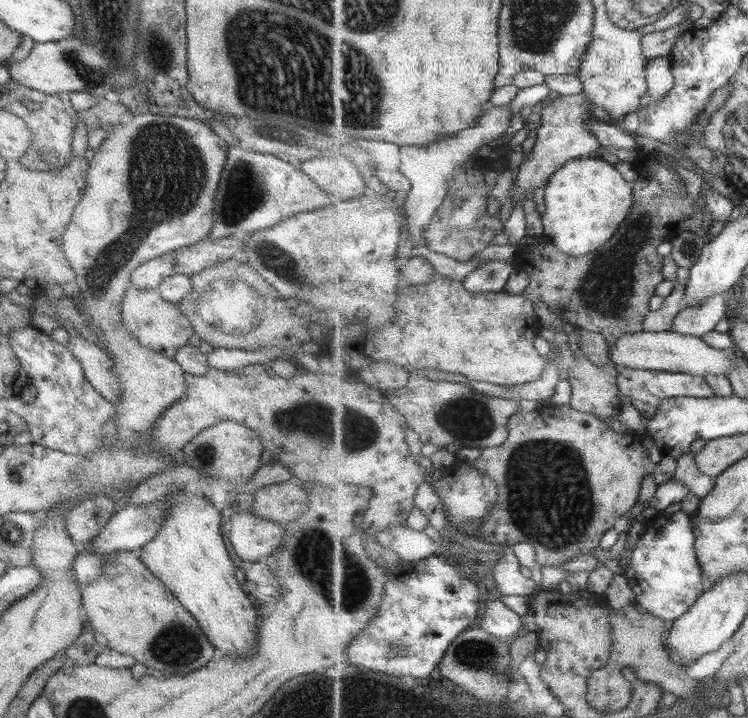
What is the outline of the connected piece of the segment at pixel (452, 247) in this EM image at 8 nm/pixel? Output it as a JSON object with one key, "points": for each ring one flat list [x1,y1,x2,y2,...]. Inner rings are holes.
{"points":[[507,144,490,148,481,147,474,158,460,168,452,182,452,190,438,209,431,223,424,229,424,242,429,250,440,252,461,263,471,261,477,254,489,246,493,236,503,233,505,224,486,210,484,190,490,191,497,186,497,180,508,168,511,149]]}

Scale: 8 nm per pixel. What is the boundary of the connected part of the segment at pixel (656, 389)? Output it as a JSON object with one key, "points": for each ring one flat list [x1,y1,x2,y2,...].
{"points":[[621,365,616,367,620,391,625,396,629,396,631,404,641,411,645,422,655,417,655,413,659,412,659,405,661,405,665,399,671,397,711,398,715,396,715,390,713,390,711,384,709,384,703,376,695,376,681,372,633,369]]}

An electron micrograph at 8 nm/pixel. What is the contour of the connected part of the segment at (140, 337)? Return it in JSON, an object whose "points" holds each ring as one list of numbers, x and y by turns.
{"points":[[129,284,121,298,121,320,125,330,139,345,159,355,173,359,177,349,189,344,192,332,190,322,183,316,175,303,167,302,159,296,156,288,141,290]]}

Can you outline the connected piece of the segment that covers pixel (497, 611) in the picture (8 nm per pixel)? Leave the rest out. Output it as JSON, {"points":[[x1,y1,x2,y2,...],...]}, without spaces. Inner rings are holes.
{"points":[[501,599,487,603,486,611,479,619,478,625,501,640,512,641,517,638,516,632,524,628,520,614,511,610]]}

